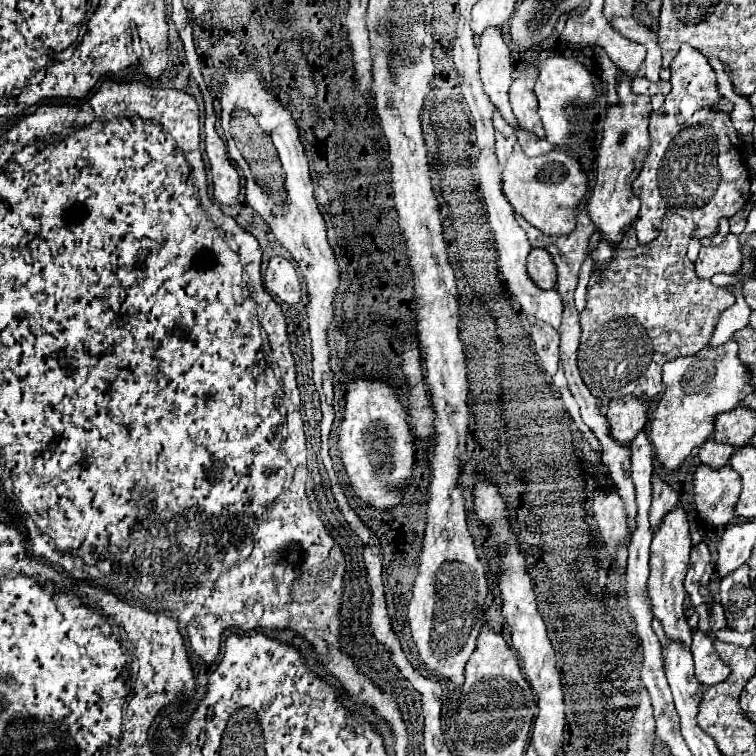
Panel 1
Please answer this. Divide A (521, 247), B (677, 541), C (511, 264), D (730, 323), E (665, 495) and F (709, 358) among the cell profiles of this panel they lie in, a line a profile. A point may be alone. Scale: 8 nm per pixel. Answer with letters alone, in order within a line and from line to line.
A C
B
D
E
F

